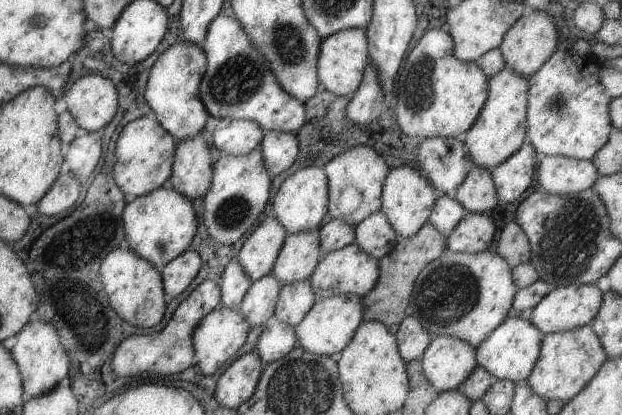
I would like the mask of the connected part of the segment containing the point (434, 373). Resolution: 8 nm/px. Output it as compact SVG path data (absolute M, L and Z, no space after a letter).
M452 336L432 338L420 360L426 380L439 393L459 389L477 365L475 348Z

